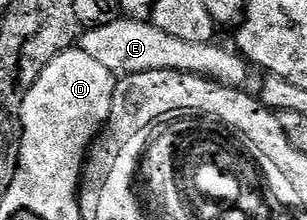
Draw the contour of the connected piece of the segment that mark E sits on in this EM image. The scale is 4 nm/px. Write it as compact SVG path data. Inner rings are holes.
M126 16L113 20L113 24L84 29L77 39L77 49L85 52L85 56L93 56L93 60L105 64L105 68L109 68L116 76L176 70L182 74L197 74L228 86L242 87L242 82L253 73L251 63L234 49L226 50L223 46L215 45L214 41L193 44L193 40L177 40L177 36L161 32L154 21Z

